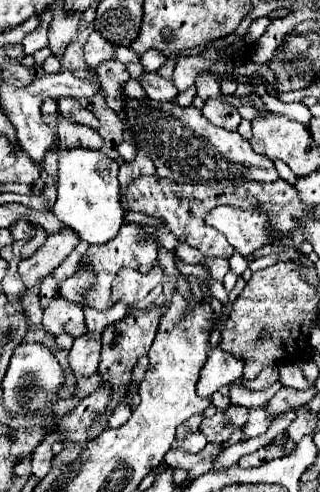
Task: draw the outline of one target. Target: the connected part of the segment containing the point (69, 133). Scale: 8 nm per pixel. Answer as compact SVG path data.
M59 115L59 123L57 123L57 135L59 135L59 143L61 147L83 147L83 149L101 149L101 135L87 127L87 125L79 125L69 121L67 117Z

